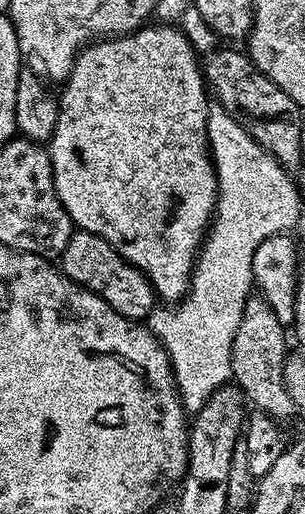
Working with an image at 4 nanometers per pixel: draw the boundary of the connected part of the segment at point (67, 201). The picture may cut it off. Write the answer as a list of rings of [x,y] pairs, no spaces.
[[[154,24],[140,27],[133,33],[96,39],[90,45],[85,45],[79,50],[79,54],[75,56],[71,73],[62,86],[63,94],[58,94],[57,97],[59,114],[57,115],[57,127],[49,142],[49,152],[53,167],[53,183],[57,187],[57,195],[65,207],[65,211],[71,216],[72,226],[105,239],[126,261],[147,275],[148,281],[151,282],[151,288],[162,300],[163,297],[167,300],[164,302],[177,303],[186,296],[187,286],[191,284],[191,271],[195,268],[195,259],[200,244],[215,212],[215,196],[219,194],[219,184],[215,178],[215,164],[211,161],[207,143],[209,93],[205,88],[205,78],[200,62],[197,60],[195,48],[187,42],[187,36],[182,29],[174,24]]]

